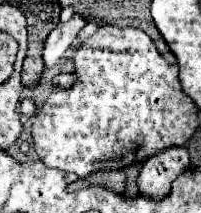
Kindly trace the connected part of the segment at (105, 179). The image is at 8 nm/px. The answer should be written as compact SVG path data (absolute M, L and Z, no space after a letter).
M107 169L107 171L95 171L91 177L83 177L67 186L68 192L76 192L89 185L101 185L105 189L111 189L115 193L125 189L125 173L123 169Z

